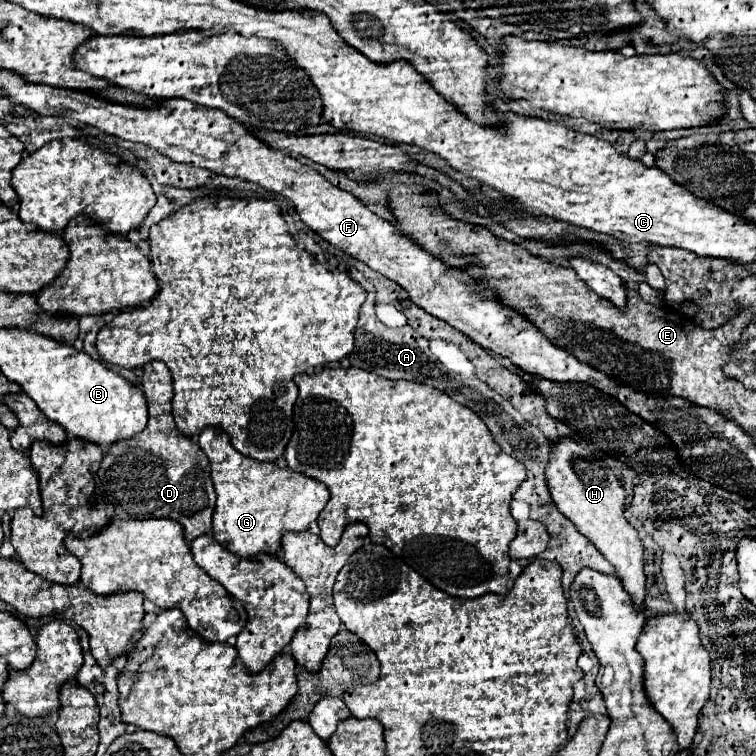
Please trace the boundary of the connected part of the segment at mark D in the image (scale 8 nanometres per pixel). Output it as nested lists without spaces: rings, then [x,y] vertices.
[[[154,359],[142,367],[142,389],[148,401],[146,429],[136,437],[116,441],[116,445],[110,445],[110,451],[100,461],[98,477],[104,485],[110,503],[114,505],[116,517],[118,519],[156,519],[156,517],[176,519],[178,523],[182,523],[188,541],[204,533],[212,533],[212,513],[214,513],[216,493],[210,479],[210,461],[192,437],[186,437],[176,429],[172,417],[172,375],[164,361]]]

